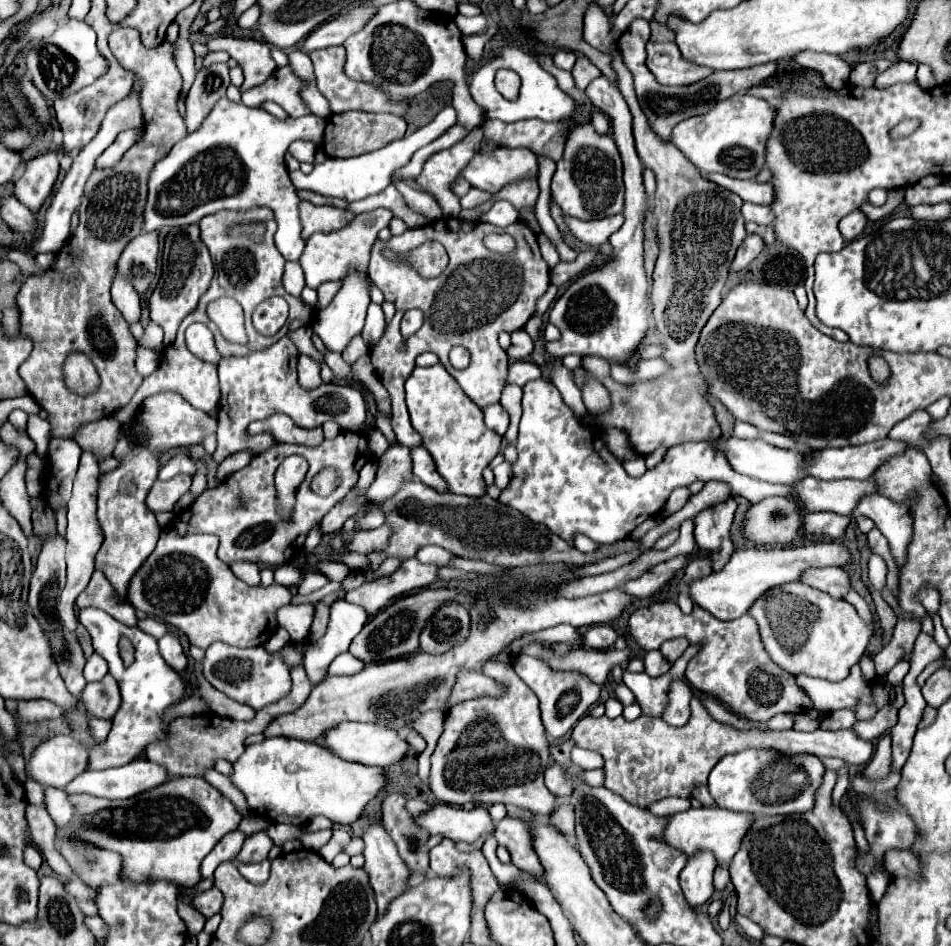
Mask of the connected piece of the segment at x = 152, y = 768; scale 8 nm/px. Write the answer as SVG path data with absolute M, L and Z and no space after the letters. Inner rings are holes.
M135 758L121 768L109 768L109 770L99 770L99 772L83 772L81 776L77 776L73 782L69 782L65 786L65 792L67 794L101 796L101 798L111 798L111 800L127 800L127 798L133 798L141 792L153 790L153 788L157 788L169 780L173 780L173 776L165 768L161 768L159 764L143 760L143 758Z

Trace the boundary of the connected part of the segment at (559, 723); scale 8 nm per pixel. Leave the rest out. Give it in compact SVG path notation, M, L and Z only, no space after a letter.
M521 656L521 660L513 662L513 668L517 676L537 694L541 702L541 722L545 726L545 732L549 738L559 740L563 738L575 722L587 714L587 710L593 706L593 702L599 700L599 686L585 680L585 676L577 672L555 672L549 666L543 664L543 660L533 660L531 656Z

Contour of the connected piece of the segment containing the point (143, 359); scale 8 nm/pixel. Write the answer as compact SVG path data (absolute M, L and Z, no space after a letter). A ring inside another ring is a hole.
M137 346L137 360L135 360L135 368L141 376L149 376L159 364L159 354L153 350L147 350L143 346Z

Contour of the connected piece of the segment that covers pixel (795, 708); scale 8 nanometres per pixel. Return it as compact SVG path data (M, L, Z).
M659 602L637 608L629 616L628 631L645 652L659 650L665 640L679 636L685 636L691 644L701 644L699 654L687 664L685 678L697 690L717 696L723 704L737 702L735 712L753 722L767 722L781 712L803 714L813 708L811 698L797 686L795 676L781 670L765 654L757 632L757 622L749 614L731 622L721 622L697 606L693 608L693 614L683 614L675 602Z

